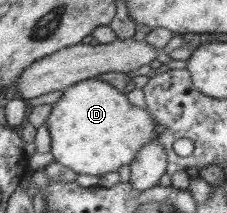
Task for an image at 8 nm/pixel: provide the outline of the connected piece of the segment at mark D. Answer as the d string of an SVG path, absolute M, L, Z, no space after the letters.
M98 77L72 84L44 121L50 137L50 152L55 162L79 175L102 176L131 163L137 150L155 136L150 115L130 105L125 92L119 92Z

